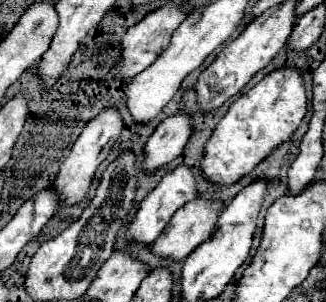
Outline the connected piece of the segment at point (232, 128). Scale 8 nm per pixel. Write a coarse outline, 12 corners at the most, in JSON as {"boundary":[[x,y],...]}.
{"boundary":[[297,67],[231,103],[205,145],[209,181],[235,183],[305,117]]}

